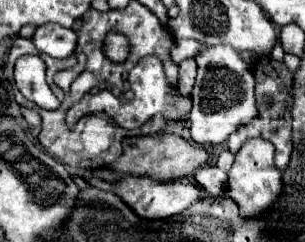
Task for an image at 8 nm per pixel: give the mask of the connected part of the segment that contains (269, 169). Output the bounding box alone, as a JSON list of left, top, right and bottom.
[228,138,282,218]

